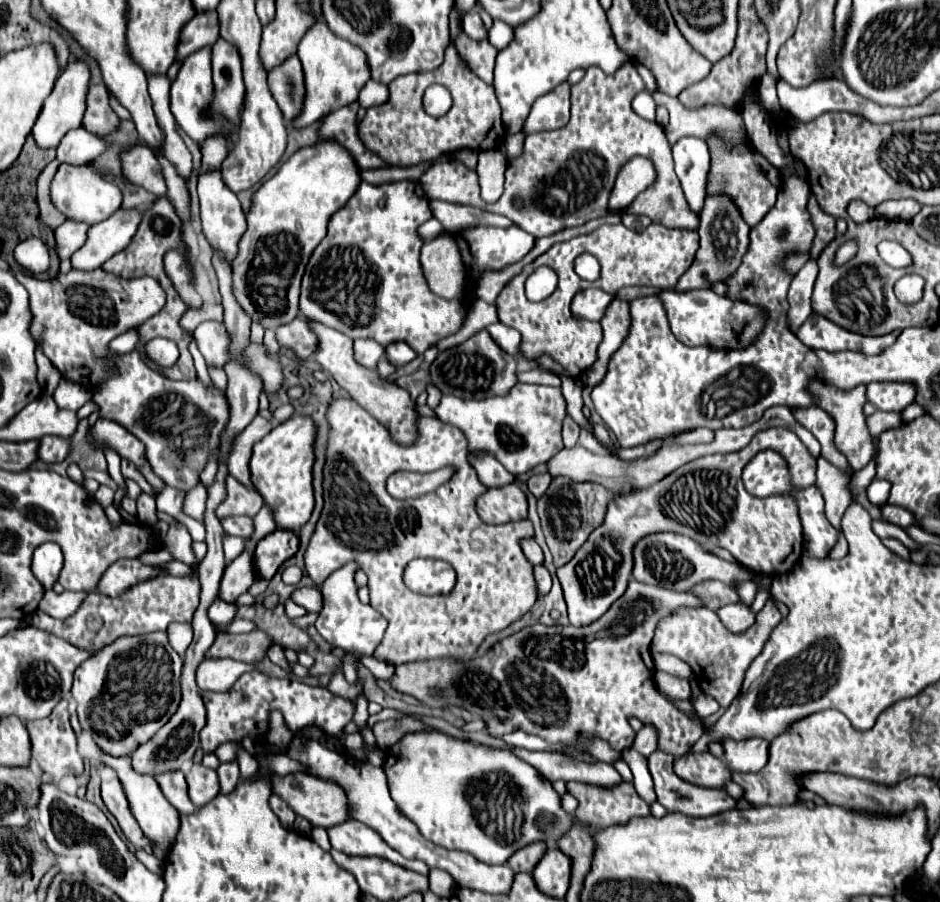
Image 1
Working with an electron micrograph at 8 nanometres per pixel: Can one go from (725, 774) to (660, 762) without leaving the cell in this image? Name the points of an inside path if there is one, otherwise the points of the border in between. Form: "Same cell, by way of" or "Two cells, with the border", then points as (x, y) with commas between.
Two cells, with the border (674, 758), (674, 772), (675, 775), (679, 776), (679, 779), (699, 787), (723, 788)

